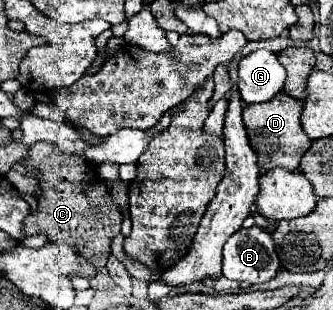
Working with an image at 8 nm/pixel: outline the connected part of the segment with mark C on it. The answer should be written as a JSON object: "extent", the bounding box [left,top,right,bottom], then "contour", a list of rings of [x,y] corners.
{"extent":[23,142,121,272],"contour":[[[49,142],[33,144],[27,150],[23,162],[35,168],[39,178],[39,206],[25,218],[25,234],[45,234],[51,242],[65,242],[77,248],[77,254],[99,272],[107,264],[111,238],[121,232],[121,212],[115,204],[113,194],[107,194],[109,208],[95,208],[93,200],[89,200],[85,194],[85,190],[93,184],[107,186],[105,180],[99,178],[99,166],[89,164],[89,160],[83,156],[69,156]]]}

